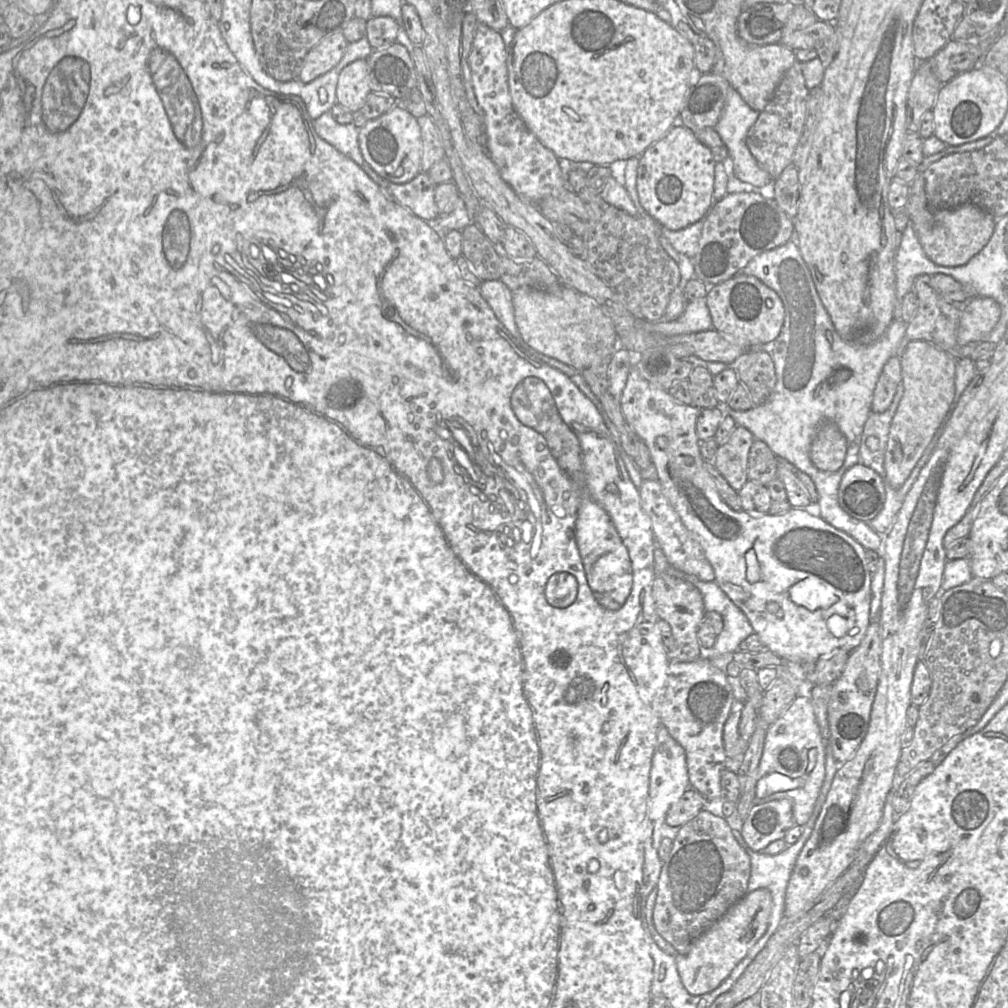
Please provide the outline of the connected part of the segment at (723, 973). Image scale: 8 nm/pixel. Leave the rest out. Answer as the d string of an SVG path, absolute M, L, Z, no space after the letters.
M765 888L747 893L702 935L687 954L676 956L681 982L692 996L708 994L718 988L737 964L765 934L772 910L772 896Z

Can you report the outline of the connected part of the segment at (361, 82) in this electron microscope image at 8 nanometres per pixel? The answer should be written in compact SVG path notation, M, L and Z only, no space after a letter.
M359 59L344 67L338 77L336 102L351 112L358 111L371 93L366 59Z

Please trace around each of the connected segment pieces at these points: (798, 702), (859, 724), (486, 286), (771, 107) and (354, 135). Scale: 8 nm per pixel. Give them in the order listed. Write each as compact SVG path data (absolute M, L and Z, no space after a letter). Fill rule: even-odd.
M808 693L799 694L785 712L768 726L760 764L752 777L753 806L772 800L787 798L792 802L796 825L803 826L810 819L825 777L826 743L817 724ZM780 773L790 778L786 789L769 794L766 777Z
M880 620L879 622L871 621L861 644L856 649L849 652L849 658L841 676L833 683L832 693L828 703L830 739L829 744L827 745L831 746L833 756L839 764L845 763L854 755L867 734L872 704L875 698L881 671L881 648Z
M500 279L484 280L479 285L478 289L482 297L494 311L496 317L511 333L514 339L518 342L518 345L527 351L528 356L530 356L532 359L539 359L547 365L558 369L562 373L566 374L569 378L576 373L581 372L576 371L569 365L566 365L557 359L534 350L523 341L515 322L512 291L504 282L502 282Z
M798 60L784 73L772 98L765 108L759 112L756 122L746 135L746 145L759 166L767 171L773 180L783 170L793 164L797 145L804 131L810 90L803 76L801 62Z
M329 111L314 119L312 125L315 133L321 139L350 158L358 167L368 164L360 151L359 128L353 123L339 124Z

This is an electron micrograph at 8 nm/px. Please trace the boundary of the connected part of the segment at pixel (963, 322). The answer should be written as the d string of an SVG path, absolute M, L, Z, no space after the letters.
M975 296L960 307L962 314L957 331L958 344L963 346L987 341L1000 319L1000 305L991 297Z

